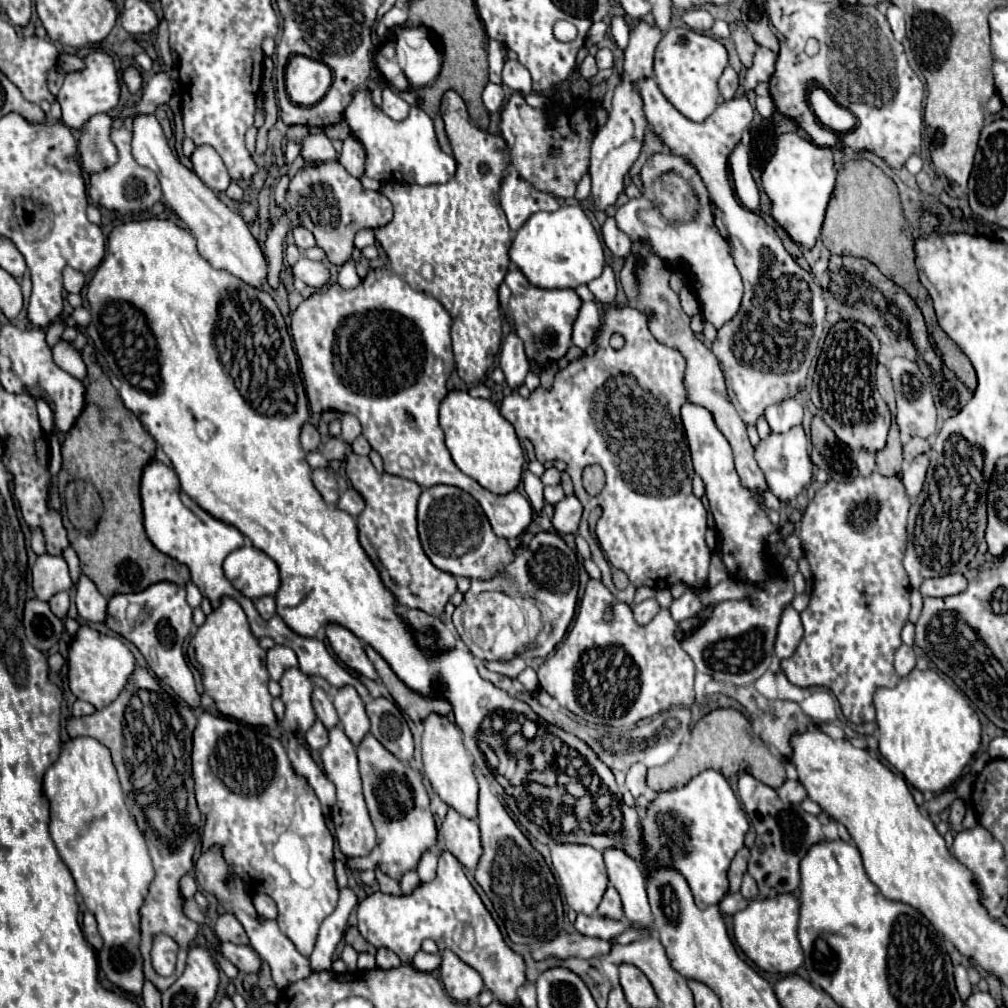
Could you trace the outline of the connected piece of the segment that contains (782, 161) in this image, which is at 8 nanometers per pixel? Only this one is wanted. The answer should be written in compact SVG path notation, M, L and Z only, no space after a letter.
M797 132L777 136L777 150L763 170L763 190L771 200L773 220L789 234L789 238L805 248L813 248L819 240L825 208L835 188L833 150L815 146Z

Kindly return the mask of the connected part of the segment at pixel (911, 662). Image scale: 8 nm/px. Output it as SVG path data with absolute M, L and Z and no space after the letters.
M903 644L895 654L895 670L899 676L907 676L915 668L915 652L911 646Z

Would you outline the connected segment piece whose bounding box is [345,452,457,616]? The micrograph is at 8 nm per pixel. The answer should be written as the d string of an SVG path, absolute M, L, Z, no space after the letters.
M351 452L345 462L347 478L367 502L365 510L357 518L357 524L359 532L365 532L367 528L367 538L371 540L381 558L381 566L377 568L381 572L383 582L395 594L401 606L417 608L431 616L441 616L445 604L455 594L457 584L451 574L435 568L421 548L417 530L417 502L421 494L419 484L393 474L377 474L369 456L359 456Z

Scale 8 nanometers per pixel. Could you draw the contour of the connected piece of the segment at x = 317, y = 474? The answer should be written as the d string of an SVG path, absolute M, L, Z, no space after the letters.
M317 468L313 470L313 484L315 488L321 492L323 500L331 506L337 506L337 500L339 500L339 486L337 486L337 480L333 474L329 474L327 470L323 468Z

